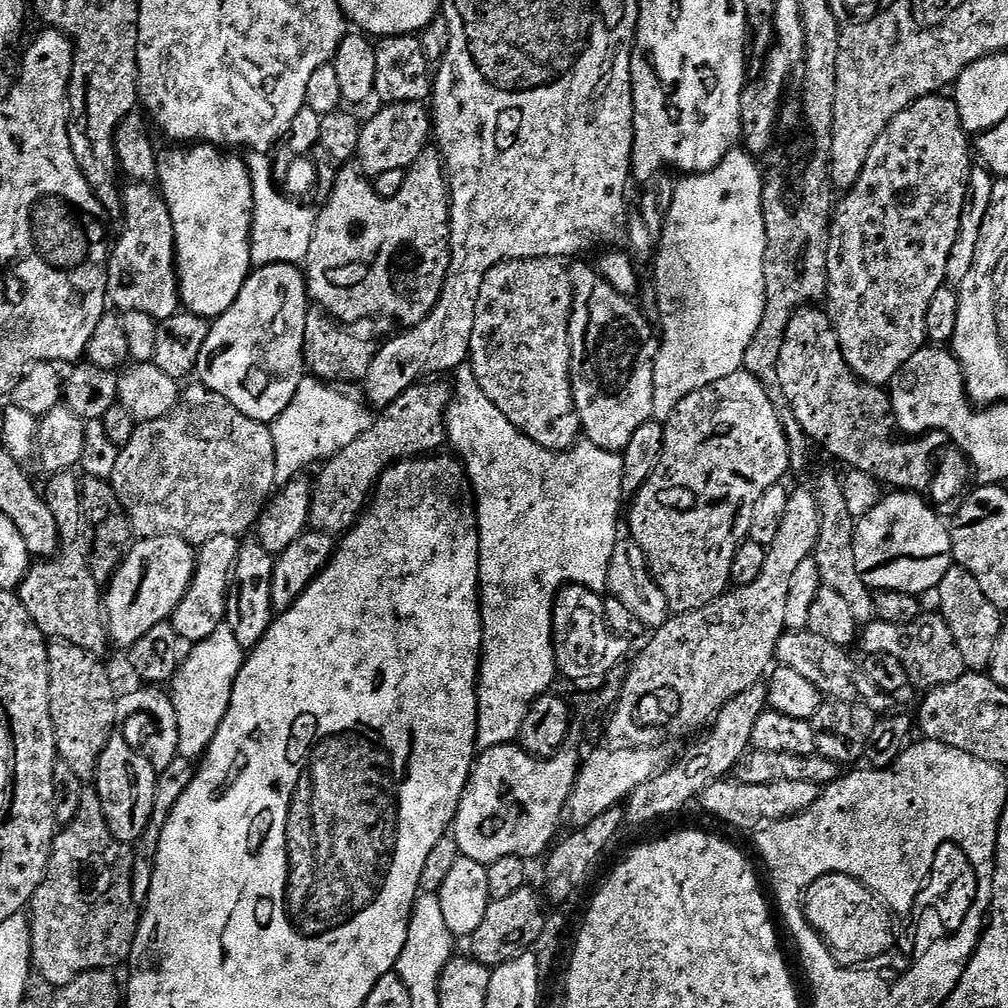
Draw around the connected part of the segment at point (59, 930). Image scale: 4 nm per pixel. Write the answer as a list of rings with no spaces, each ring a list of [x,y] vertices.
[[[95,787],[85,788],[76,817],[57,831],[44,880],[30,905],[34,968],[56,990],[95,968],[115,969],[115,964],[133,955],[142,931],[142,908],[136,905],[132,885],[136,876],[133,849],[110,830]]]

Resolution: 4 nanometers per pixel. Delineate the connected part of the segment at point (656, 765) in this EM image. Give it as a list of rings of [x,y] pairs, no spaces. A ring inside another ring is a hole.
[[[619,746],[620,748],[600,748],[592,752],[583,761],[580,773],[576,776],[576,785],[572,796],[568,799],[569,821],[573,820],[576,828],[586,826],[598,818],[598,814],[606,814],[606,810],[623,805],[638,786],[650,782],[659,776],[669,763],[668,752],[664,746],[637,748],[635,746]]]

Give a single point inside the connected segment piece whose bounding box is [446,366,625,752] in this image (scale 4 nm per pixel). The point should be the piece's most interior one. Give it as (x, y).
(546, 519)

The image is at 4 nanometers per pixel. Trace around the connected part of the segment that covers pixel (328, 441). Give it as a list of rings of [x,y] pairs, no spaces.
[[[315,378],[301,380],[290,406],[273,420],[270,427],[274,438],[276,483],[283,486],[297,479],[311,464],[319,465],[338,450],[350,446],[366,430],[370,430],[374,416],[364,410],[359,399],[343,396],[335,387]]]

